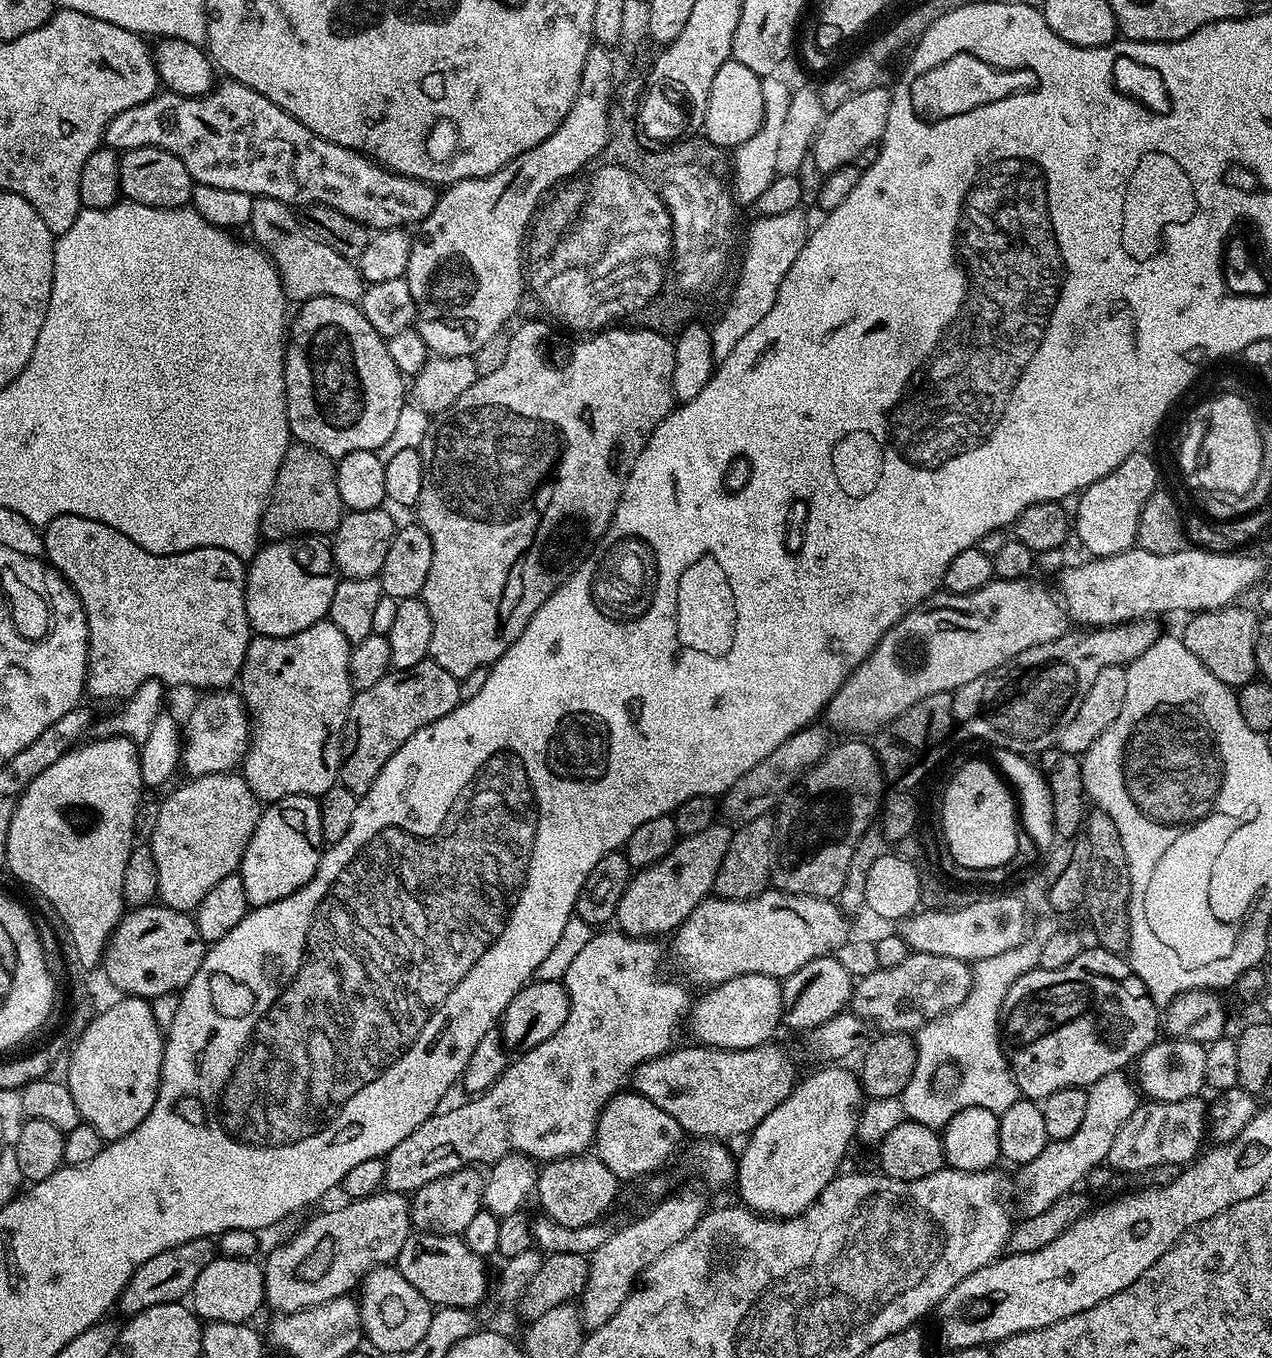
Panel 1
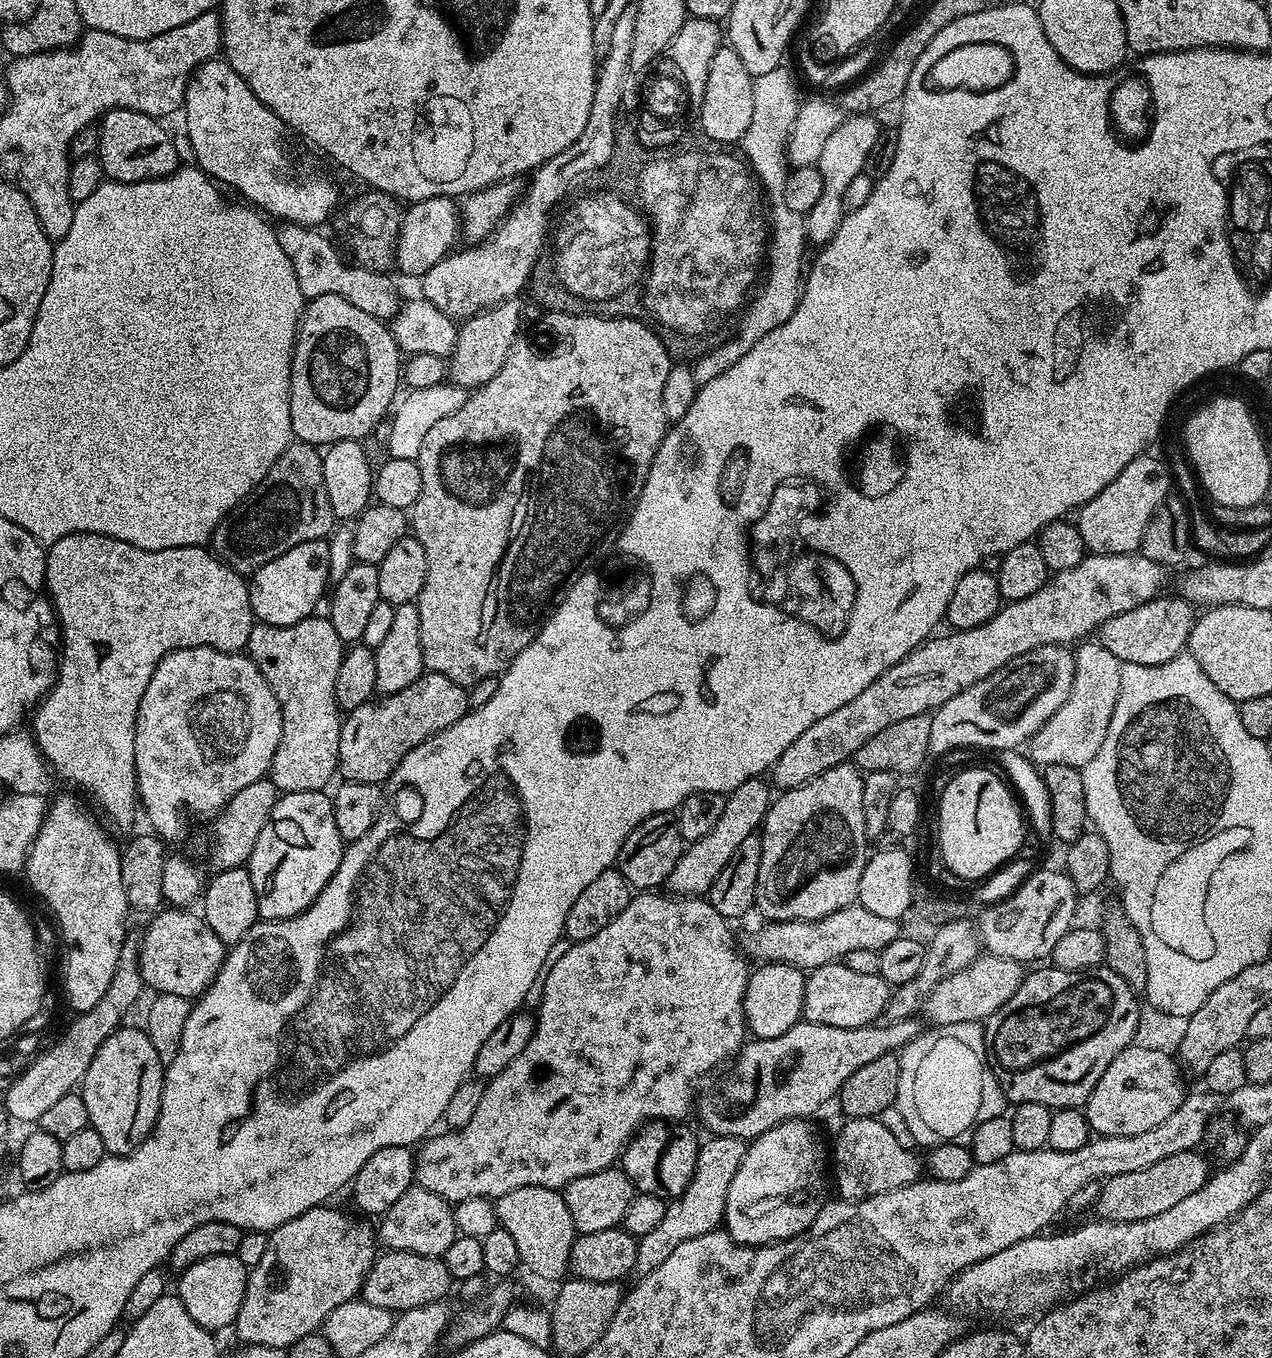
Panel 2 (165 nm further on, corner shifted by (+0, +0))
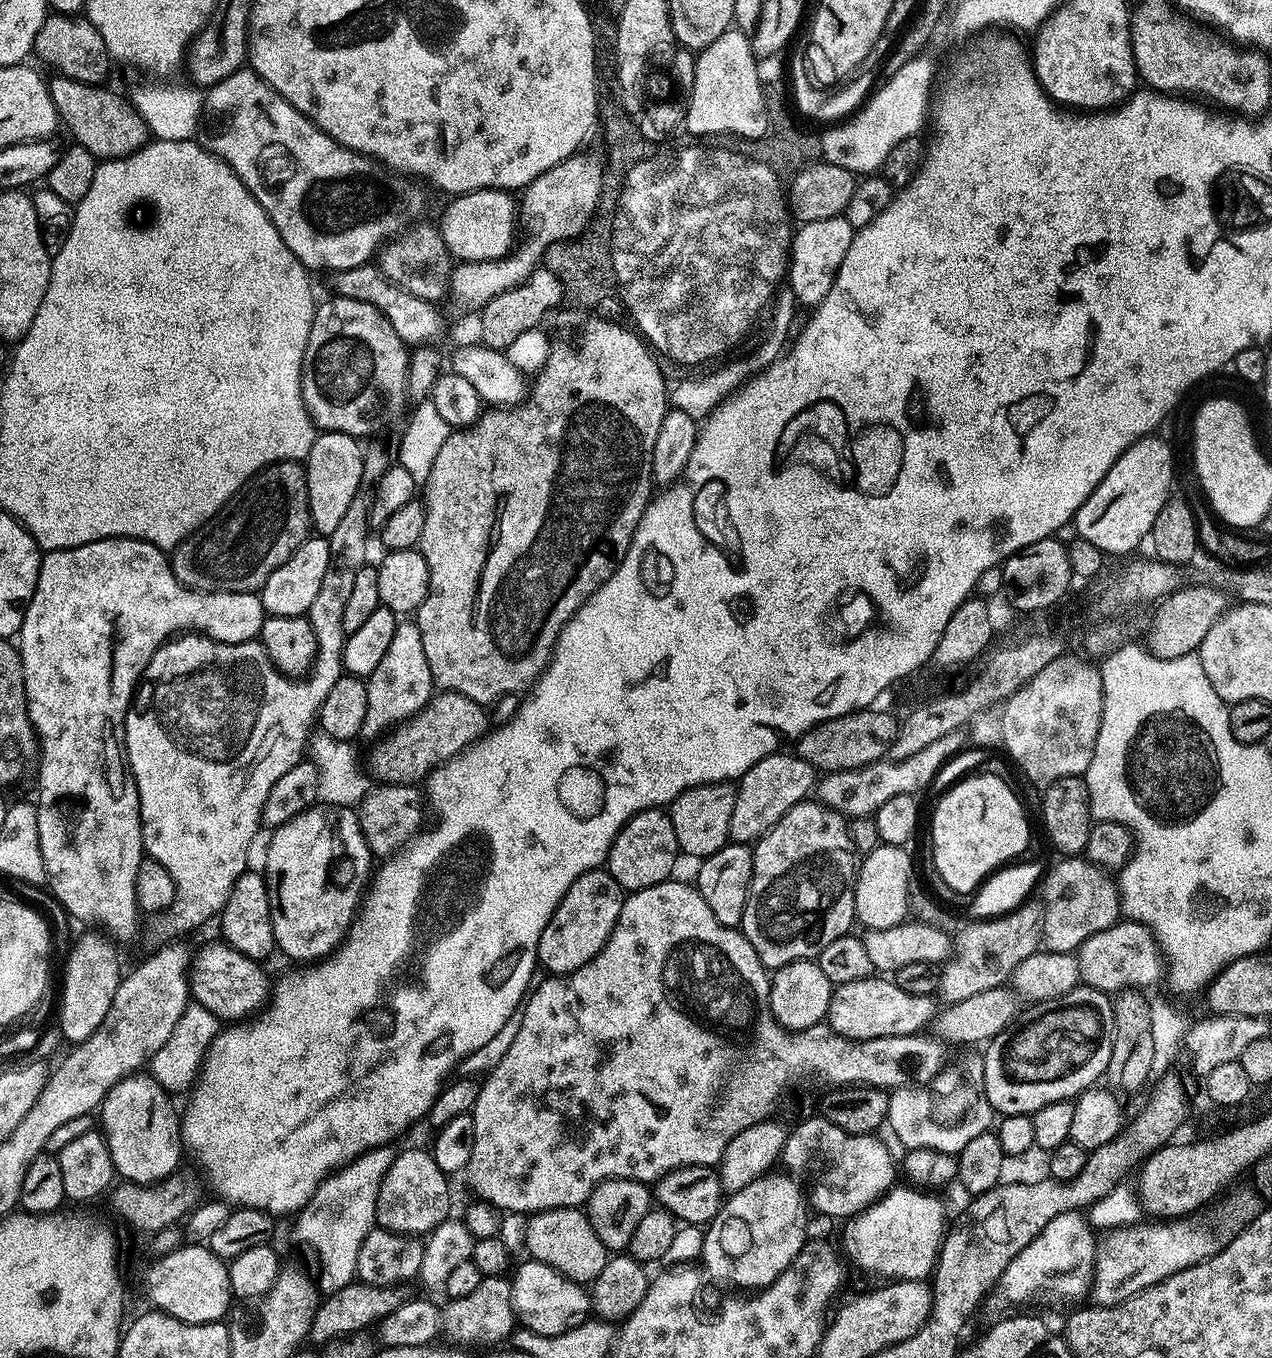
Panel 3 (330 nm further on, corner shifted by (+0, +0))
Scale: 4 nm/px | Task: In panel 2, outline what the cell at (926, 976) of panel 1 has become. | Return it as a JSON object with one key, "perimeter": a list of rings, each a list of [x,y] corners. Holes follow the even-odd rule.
{"perimeter":[[[981,954],[970,966],[944,980],[924,999],[922,1016],[932,1026],[957,1024],[958,1022],[984,1022],[994,1015],[1022,986],[1026,968],[1021,961],[1007,960],[1001,956]]]}

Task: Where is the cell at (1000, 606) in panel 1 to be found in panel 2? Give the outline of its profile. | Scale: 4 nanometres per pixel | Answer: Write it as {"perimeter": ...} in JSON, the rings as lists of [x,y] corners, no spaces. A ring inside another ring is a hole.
{"perimeter":[[[1161,594],[1142,606],[1134,606],[1134,610],[1126,610],[1126,614],[1110,618],[1098,630],[1098,643],[1106,646],[1121,664],[1158,666],[1181,655],[1194,623],[1194,608],[1187,600],[1168,595]]]}

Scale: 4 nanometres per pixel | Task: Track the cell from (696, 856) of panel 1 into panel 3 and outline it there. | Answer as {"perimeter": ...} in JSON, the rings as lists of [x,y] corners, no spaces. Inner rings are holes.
{"perimeter":[[[784,750],[773,752],[772,755],[762,758],[762,762],[750,766],[750,770],[746,770],[746,774],[740,777],[736,789],[734,814],[730,814],[729,841],[751,845],[760,837],[765,836],[796,804],[805,803],[809,799],[810,793],[818,780],[817,769],[811,768],[801,756],[795,754],[787,756],[786,752]]]}

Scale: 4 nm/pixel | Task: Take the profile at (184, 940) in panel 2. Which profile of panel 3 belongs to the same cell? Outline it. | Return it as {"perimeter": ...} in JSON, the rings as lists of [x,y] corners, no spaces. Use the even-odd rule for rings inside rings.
{"perimeter":[[[223,942],[208,944],[205,948],[198,949],[196,954],[194,952],[190,960],[187,977],[191,999],[204,1006],[220,1022],[243,1021],[251,1017],[270,995],[270,979],[268,980],[267,974],[260,968],[263,968],[261,961],[250,959],[246,954],[234,950],[229,944]]]}

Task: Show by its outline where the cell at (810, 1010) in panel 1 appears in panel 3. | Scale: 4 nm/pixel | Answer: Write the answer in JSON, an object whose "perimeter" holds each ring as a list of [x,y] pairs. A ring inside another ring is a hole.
{"perimeter":[[[873,974],[833,987],[826,1024],[838,1035],[857,1042],[883,1036],[915,1036],[932,1022],[932,1002],[932,996],[909,994],[898,987],[895,979]]]}

